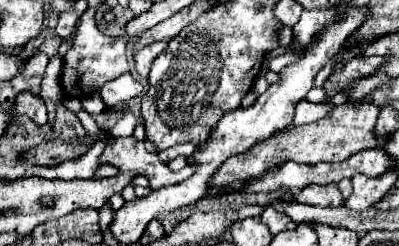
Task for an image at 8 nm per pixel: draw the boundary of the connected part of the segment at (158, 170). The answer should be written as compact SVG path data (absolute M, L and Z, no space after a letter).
M133 136L111 138L99 156L99 164L111 164L119 172L131 172L131 170L141 172L151 180L151 186L155 190L167 184L183 182L193 172L193 166L185 166L179 172L171 172L167 164L159 162L157 154L151 154L145 150L145 142L139 142Z

